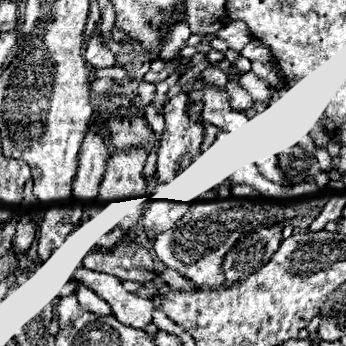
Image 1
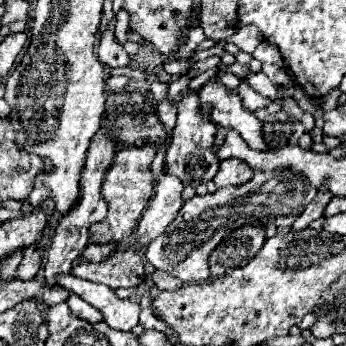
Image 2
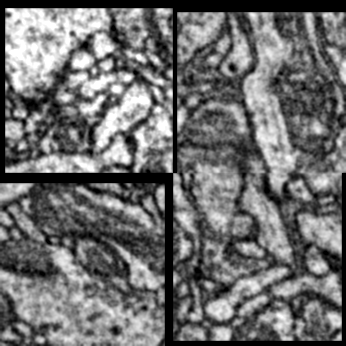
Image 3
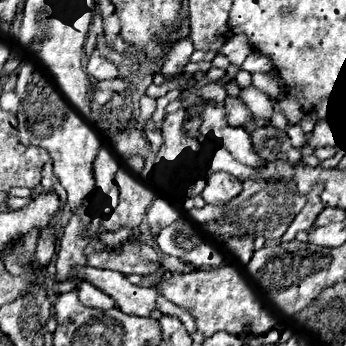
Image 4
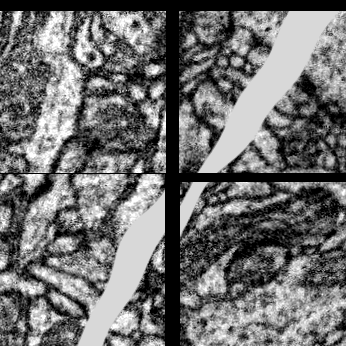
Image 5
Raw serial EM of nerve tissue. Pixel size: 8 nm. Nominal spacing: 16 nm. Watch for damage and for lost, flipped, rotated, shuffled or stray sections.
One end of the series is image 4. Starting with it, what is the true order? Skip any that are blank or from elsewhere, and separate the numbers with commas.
4, 1, 2, 5, 3

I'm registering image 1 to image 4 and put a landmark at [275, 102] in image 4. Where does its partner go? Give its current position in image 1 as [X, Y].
[274, 91]

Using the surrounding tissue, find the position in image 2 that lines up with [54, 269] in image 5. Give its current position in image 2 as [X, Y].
[79, 277]

